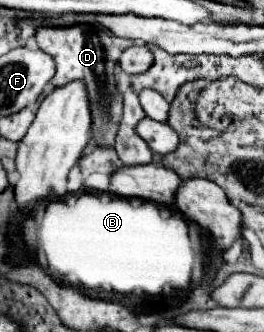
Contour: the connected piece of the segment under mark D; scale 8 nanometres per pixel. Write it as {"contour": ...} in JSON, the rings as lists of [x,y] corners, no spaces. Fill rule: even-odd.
{"contour":[[[76,24],[66,28],[56,26],[40,26],[36,30],[38,46],[48,52],[56,62],[56,76],[52,78],[52,86],[64,86],[72,80],[84,80],[90,90],[92,102],[92,136],[100,146],[112,146],[114,136],[118,132],[118,124],[122,118],[122,94],[116,90],[114,84],[114,44],[110,32],[96,24]]]}

